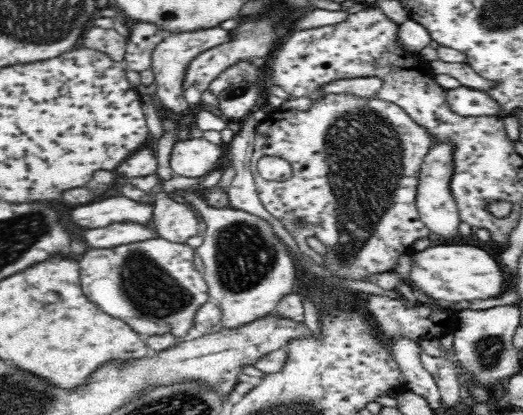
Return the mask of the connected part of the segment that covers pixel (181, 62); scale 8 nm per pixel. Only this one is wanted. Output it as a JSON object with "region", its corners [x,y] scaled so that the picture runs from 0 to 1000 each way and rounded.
{"region":[[[417,60],[386,70],[379,67],[371,75],[329,77],[294,118],[289,164],[294,169],[294,190],[302,202],[298,224],[302,227],[300,234],[306,236],[308,253],[337,272],[342,296],[340,308],[344,308],[344,325],[337,330],[337,337],[359,333],[361,311],[373,306],[369,296],[371,260],[365,248],[356,241],[356,231],[352,231],[352,186],[356,186],[356,171],[359,171],[363,147],[380,128],[407,116],[411,108],[434,101],[440,87],[436,72],[432,75]]]}

